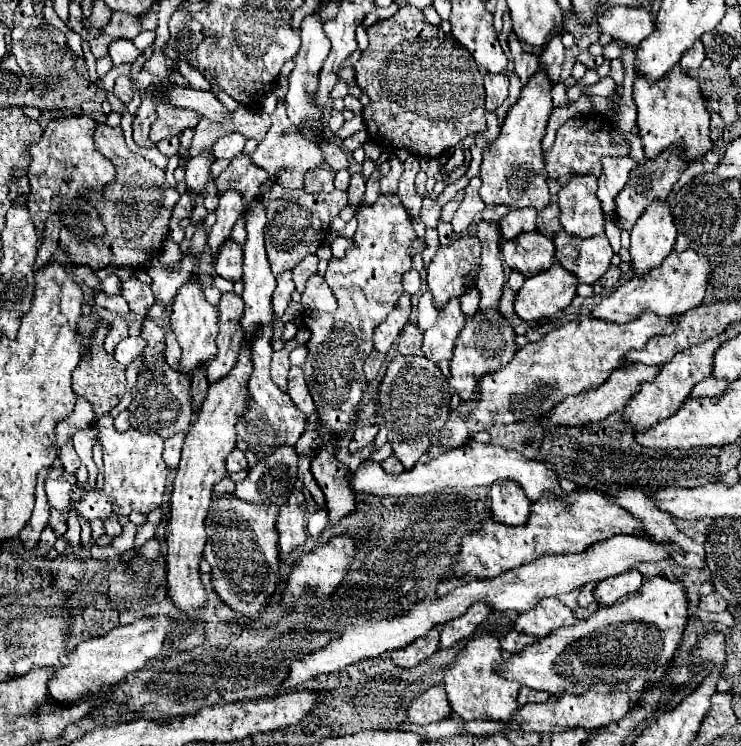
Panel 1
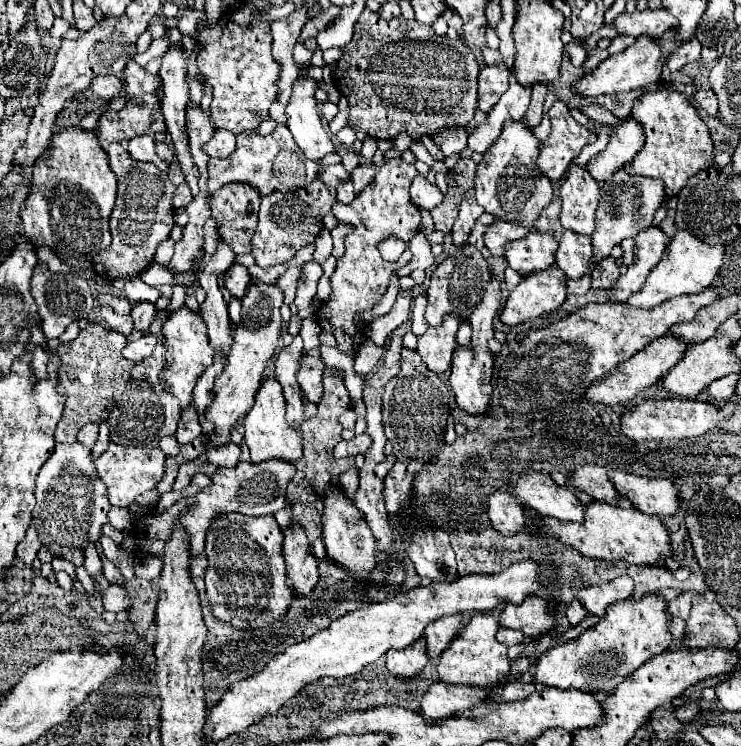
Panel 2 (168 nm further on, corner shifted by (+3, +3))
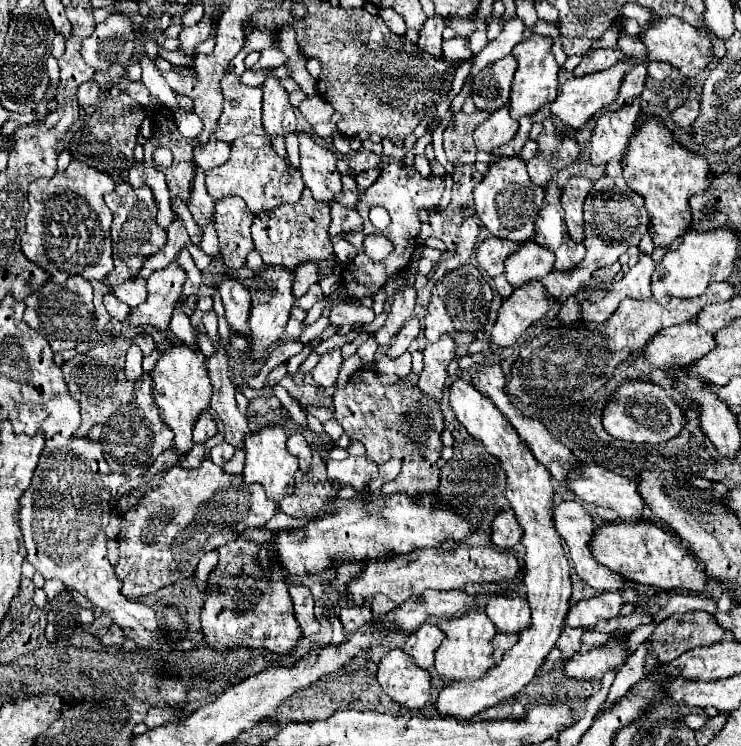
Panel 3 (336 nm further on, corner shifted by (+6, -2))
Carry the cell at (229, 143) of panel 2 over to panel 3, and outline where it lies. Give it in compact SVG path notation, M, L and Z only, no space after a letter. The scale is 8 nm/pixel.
M210 136L210 142L206 146L198 144L194 148L194 162L202 170L210 170L210 168L224 164L228 160L228 156L230 156L230 144L220 142L216 136Z

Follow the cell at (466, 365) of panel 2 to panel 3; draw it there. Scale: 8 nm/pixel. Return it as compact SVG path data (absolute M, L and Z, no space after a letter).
M458 378L450 384L450 408L454 410L456 418L462 422L462 426L480 440L490 454L494 454L508 476L508 488L506 498L510 502L510 508L516 514L516 520L520 522L524 536L522 544L526 548L524 558L524 584L526 584L526 600L532 608L532 628L520 634L520 640L514 648L504 652L504 658L498 666L490 668L486 676L478 680L462 680L462 682L448 682L434 708L442 716L462 718L470 720L482 710L496 706L504 700L510 700L518 692L524 690L524 686L534 678L536 670L544 664L548 652L556 646L556 640L560 638L560 632L564 628L566 614L570 610L570 564L562 552L560 536L554 530L552 520L552 482L550 472L532 456L528 446L520 440L518 432L512 428L508 418L498 410L498 406L486 398L482 392L474 388L472 382Z

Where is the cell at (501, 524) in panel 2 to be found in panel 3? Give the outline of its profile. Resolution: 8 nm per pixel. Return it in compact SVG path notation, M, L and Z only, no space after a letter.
M502 510L496 514L494 522L492 522L492 542L498 548L510 550L512 546L516 546L522 538L522 528L514 516L512 510Z

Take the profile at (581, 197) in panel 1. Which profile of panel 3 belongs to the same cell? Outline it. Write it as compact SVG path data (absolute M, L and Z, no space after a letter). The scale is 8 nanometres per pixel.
M572 176L568 180L568 184L564 186L562 190L562 198L560 198L560 204L562 204L562 210L564 210L564 222L568 226L568 232L570 232L570 238L574 242L582 242L584 240L584 220L582 220L582 206L584 206L584 200L592 188L592 180L588 178L580 178L580 176Z

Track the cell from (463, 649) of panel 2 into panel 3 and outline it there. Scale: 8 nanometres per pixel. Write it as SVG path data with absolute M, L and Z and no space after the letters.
M472 610L462 614L456 620L442 622L440 628L446 632L446 640L442 646L436 650L436 672L440 676L452 678L452 680L466 680L466 678L482 678L492 666L494 666L494 646L492 646L492 636L496 634L494 624L482 610Z

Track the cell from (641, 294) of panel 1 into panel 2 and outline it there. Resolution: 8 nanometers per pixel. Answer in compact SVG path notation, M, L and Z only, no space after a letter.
M679 229L673 238L669 238L665 255L659 261L659 265L649 273L645 287L629 299L629 305L649 309L649 307L655 307L677 295L689 295L689 293L699 293L699 291L707 289L713 283L713 279L717 277L717 273L721 271L723 257L725 257L723 245L709 245L701 239L695 239L689 231Z

